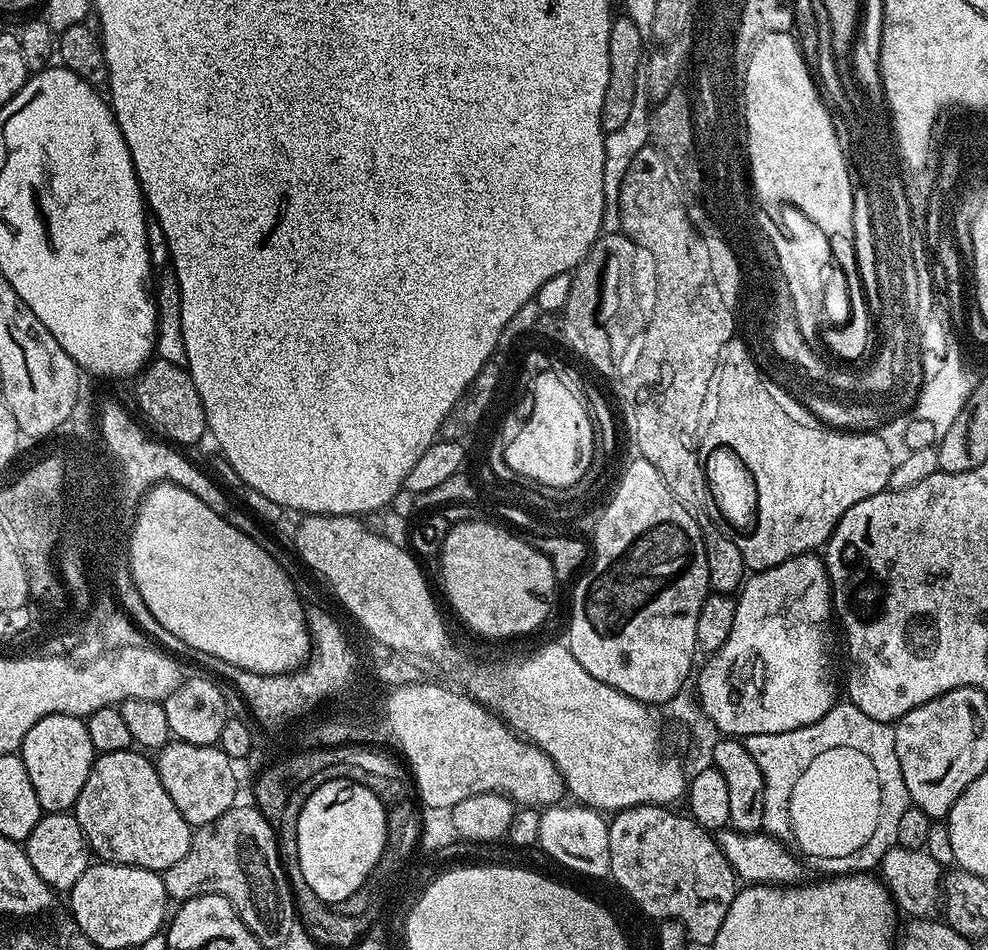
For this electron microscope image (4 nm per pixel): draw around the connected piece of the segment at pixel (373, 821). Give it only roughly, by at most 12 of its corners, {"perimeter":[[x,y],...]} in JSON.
{"perimeter":[[326,781],[296,823],[306,886],[329,906],[388,844],[377,793]]}

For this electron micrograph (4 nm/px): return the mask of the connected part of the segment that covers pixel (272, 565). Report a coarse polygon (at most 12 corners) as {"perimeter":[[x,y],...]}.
{"perimeter":[[173,484],[126,561],[196,654],[263,676],[313,655],[272,552]]}

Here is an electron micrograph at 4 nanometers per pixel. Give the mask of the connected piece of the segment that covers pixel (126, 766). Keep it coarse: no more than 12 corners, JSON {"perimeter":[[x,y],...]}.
{"perimeter":[[140,750],[99,753],[74,815],[101,861],[162,874],[194,828]]}

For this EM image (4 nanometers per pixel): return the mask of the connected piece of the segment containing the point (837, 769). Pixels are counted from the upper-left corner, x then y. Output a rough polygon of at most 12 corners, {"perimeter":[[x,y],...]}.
{"perimeter":[[837,702],[743,742],[763,831],[844,860],[910,807],[893,725]]}

